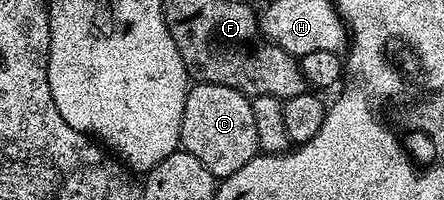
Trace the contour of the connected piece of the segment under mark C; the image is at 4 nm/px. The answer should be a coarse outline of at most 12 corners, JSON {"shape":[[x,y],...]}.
{"shape":[[195,83],[180,144],[215,178],[260,149],[251,97]]}

